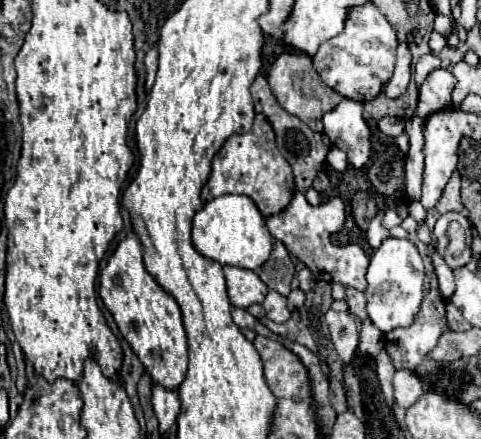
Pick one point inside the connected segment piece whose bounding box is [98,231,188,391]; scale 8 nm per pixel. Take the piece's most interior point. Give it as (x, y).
(149, 319)

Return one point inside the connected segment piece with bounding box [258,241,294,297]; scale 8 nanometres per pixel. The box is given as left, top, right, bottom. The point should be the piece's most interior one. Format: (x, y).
(277, 272)

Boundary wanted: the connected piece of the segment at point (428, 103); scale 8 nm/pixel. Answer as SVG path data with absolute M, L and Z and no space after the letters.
M434 69L420 87L420 99L416 105L416 115L426 119L430 113L446 109L452 105L452 91L456 85L454 73L450 69Z

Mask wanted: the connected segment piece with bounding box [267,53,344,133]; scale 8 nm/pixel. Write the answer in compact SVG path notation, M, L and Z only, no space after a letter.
M282 53L274 63L267 74L267 81L274 93L274 97L278 99L278 103L292 115L300 117L302 121L306 121L306 125L310 125L310 129L314 131L322 131L322 115L328 113L330 109L334 109L334 105L338 105L338 101L342 101L344 97L340 93L336 93L334 89L330 89L318 75L318 71L312 65L312 59L304 53Z

